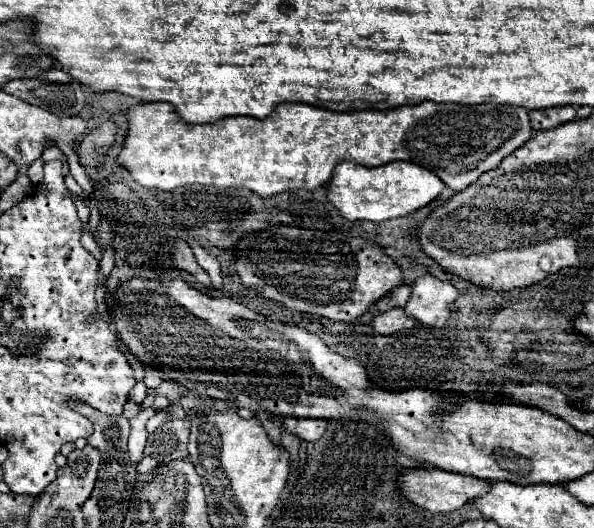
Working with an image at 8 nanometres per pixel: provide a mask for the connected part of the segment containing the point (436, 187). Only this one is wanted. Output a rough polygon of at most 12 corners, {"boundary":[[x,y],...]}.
{"boundary":[[339,161],[327,199],[379,223],[429,205],[445,185],[415,163]]}

